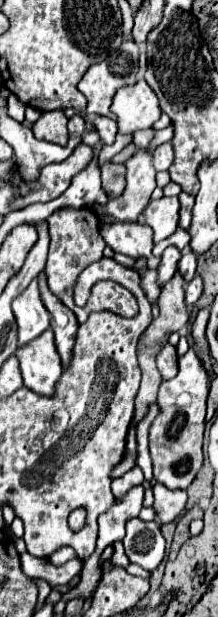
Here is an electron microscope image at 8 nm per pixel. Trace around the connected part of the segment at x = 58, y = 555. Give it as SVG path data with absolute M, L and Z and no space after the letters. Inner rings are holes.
M65 546L65 547L58 549L55 553L53 553L50 556L49 560L54 565L60 566L75 557L76 557L76 554L75 554L73 548L71 548L69 546Z

